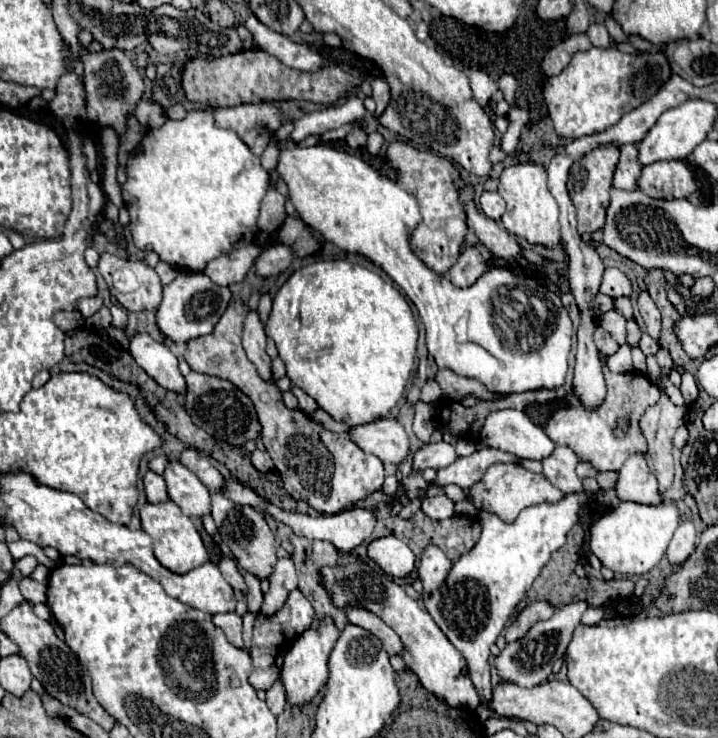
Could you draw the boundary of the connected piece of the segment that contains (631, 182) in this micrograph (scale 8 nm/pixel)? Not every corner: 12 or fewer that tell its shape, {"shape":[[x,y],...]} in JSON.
{"shape":[[636,145],[620,147],[614,187],[638,189],[642,165]]}

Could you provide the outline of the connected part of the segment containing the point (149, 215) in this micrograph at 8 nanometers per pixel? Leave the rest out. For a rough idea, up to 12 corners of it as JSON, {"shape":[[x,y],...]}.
{"shape":[[212,109],[126,163],[130,233],[182,271],[254,243],[270,173]]}

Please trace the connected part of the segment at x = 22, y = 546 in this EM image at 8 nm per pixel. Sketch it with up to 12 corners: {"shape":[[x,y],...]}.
{"shape":[[19,539],[7,543],[11,555],[19,560],[26,555],[51,569],[60,559],[48,558],[38,545]]}

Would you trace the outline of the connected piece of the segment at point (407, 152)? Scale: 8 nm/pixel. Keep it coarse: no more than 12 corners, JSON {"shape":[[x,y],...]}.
{"shape":[[392,143],[386,159],[422,213],[410,243],[438,275],[468,227],[456,167]]}

